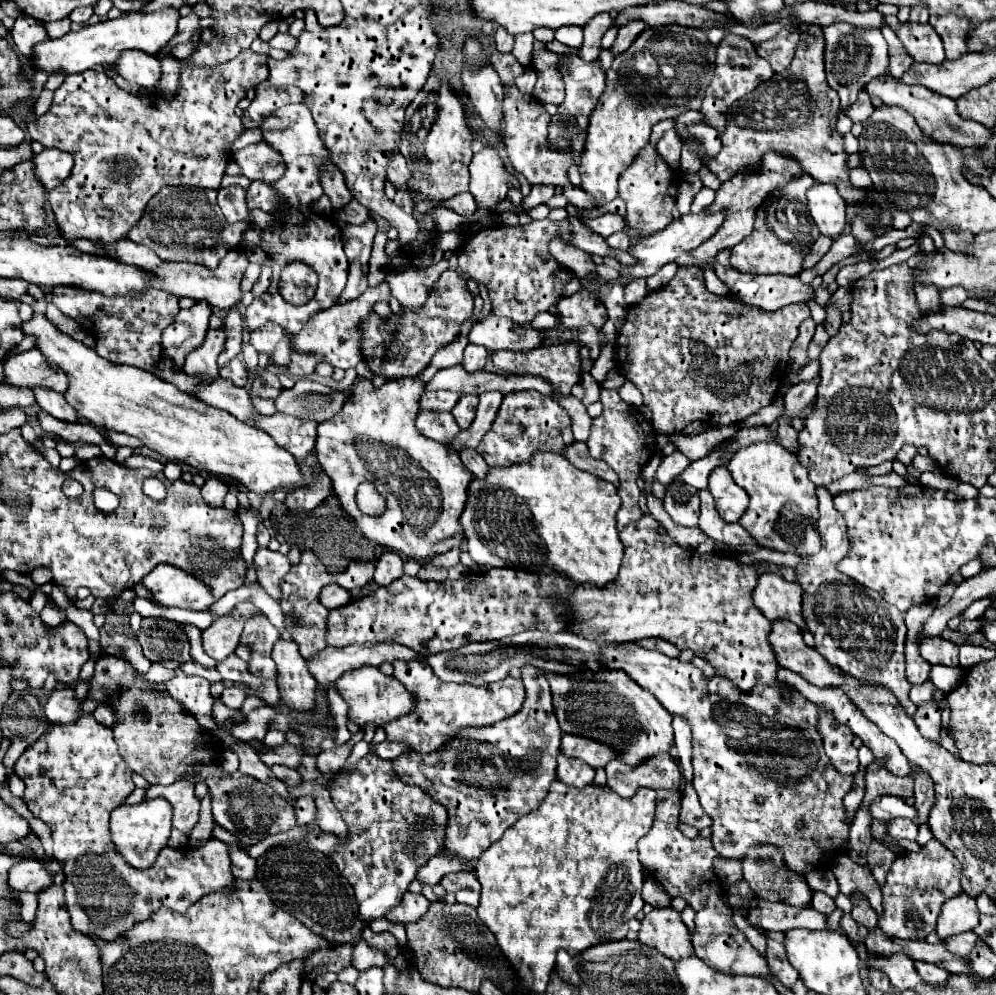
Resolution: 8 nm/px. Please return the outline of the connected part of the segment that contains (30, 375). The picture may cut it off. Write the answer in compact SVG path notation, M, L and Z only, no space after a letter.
M32 348L26 352L10 354L2 360L4 368L4 380L6 386L16 388L48 388L54 392L64 392L68 388L68 378L60 374L60 370L52 370L46 362L40 350Z

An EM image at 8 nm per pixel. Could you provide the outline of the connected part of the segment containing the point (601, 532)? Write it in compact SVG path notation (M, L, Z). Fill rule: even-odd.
M534 452L528 462L512 466L494 466L484 480L474 478L468 486L466 508L460 516L468 554L476 564L486 568L516 568L536 574L560 572L576 584L592 582L604 586L616 578L624 546L616 530L616 512L620 496L616 486L590 472L578 470L568 458L554 452Z

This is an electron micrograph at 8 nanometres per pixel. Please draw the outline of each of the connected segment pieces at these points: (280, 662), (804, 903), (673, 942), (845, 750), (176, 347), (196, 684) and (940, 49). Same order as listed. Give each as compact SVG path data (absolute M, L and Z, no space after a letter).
M278 638L272 648L272 660L278 668L278 688L282 700L290 710L312 710L314 690L318 688L314 676L308 670L306 660L300 656L298 644L294 640Z
M764 846L752 850L742 862L744 878L752 886L754 894L768 898L772 902L786 902L798 908L810 906L810 890L806 882L800 882L794 874L788 874L780 866L780 852L776 848Z
M654 908L644 916L638 930L638 942L658 950L660 954L680 960L688 956L692 950L690 934L678 912L672 908Z
M820 712L820 734L824 738L824 750L836 770L842 770L842 774L858 772L858 750L852 746L854 734L850 728L834 722L830 714Z
M198 302L190 310L180 310L178 318L162 334L162 358L174 362L174 372L184 366L186 356L196 350L208 332L208 318L212 310L206 302Z
M176 670L176 676L168 682L170 694L186 706L186 710L210 732L216 732L216 722L212 718L214 698L210 694L210 682L200 676L188 676Z
M906 22L896 34L902 40L906 52L914 58L914 62L928 62L936 66L944 62L944 46L930 24Z

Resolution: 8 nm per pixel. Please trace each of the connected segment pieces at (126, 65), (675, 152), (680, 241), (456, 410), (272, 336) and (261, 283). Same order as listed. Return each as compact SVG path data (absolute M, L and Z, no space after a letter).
M128 50L120 62L116 62L118 72L132 84L142 88L156 88L162 78L162 68L156 56L140 54L140 50Z
M668 130L656 146L658 154L666 156L666 160L670 162L670 168L674 172L678 172L678 166L680 166L680 148L682 148L682 144L680 144L680 138L678 138L676 130Z
M702 210L698 214L682 214L678 220L672 220L664 230L648 236L640 246L630 246L630 254L634 258L638 258L638 264L630 268L632 278L648 278L652 276L660 266L664 266L666 262L674 262L678 252L684 250L694 250L696 246L700 246L702 242L706 242L708 238L712 238L716 234L716 230L724 224L726 212L718 210L718 212L710 212L710 210Z
M462 394L458 404L452 408L452 414L462 430L466 430L472 424L472 418L476 416L478 408L478 396L476 394Z
M264 326L264 330L254 330L250 334L250 344L258 350L258 352L264 352L268 354L268 358L272 360L274 356L274 350L276 350L276 344L286 336L284 330L280 330L280 326Z
M262 266L262 274L260 274L258 282L256 282L254 288L252 288L254 296L256 296L256 294L262 294L264 290L268 290L270 282L272 282L272 268L270 268L270 266Z

